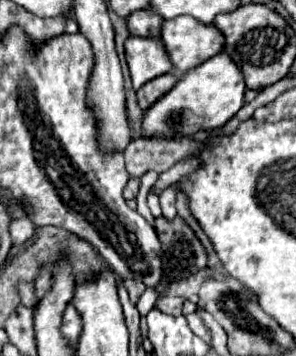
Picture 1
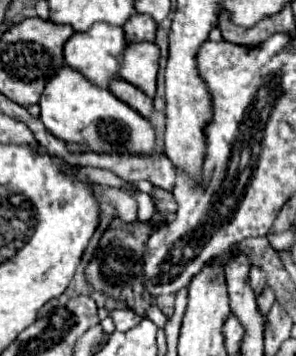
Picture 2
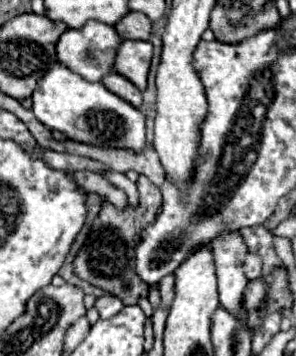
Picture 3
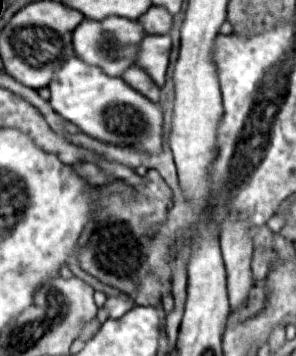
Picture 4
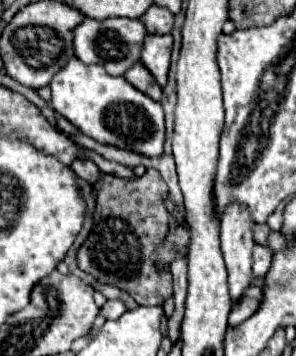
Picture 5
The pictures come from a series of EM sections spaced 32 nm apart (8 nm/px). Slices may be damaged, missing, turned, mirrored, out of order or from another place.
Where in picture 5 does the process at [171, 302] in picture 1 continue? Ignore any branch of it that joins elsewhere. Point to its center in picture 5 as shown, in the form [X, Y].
[114, 309]

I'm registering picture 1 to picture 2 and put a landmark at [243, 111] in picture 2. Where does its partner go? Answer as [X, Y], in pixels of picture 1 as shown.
[48, 112]

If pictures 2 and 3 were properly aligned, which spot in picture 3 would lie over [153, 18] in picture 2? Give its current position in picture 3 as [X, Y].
[146, 18]

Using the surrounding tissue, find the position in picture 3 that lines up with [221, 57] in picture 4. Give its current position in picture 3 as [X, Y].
[206, 61]

